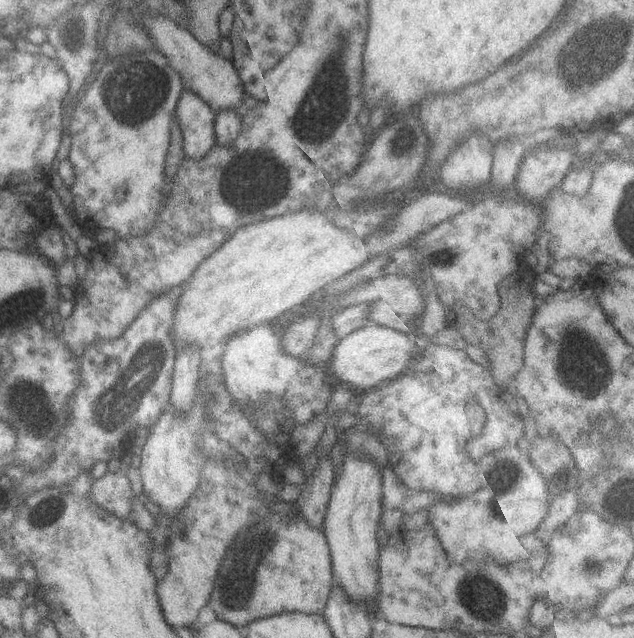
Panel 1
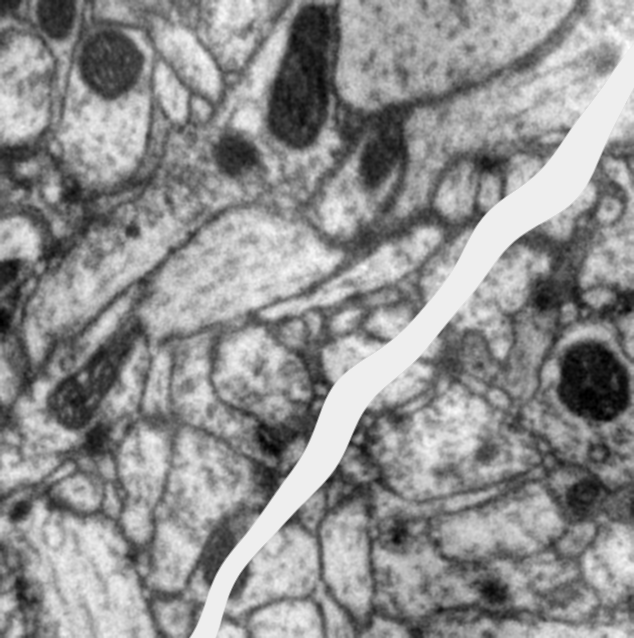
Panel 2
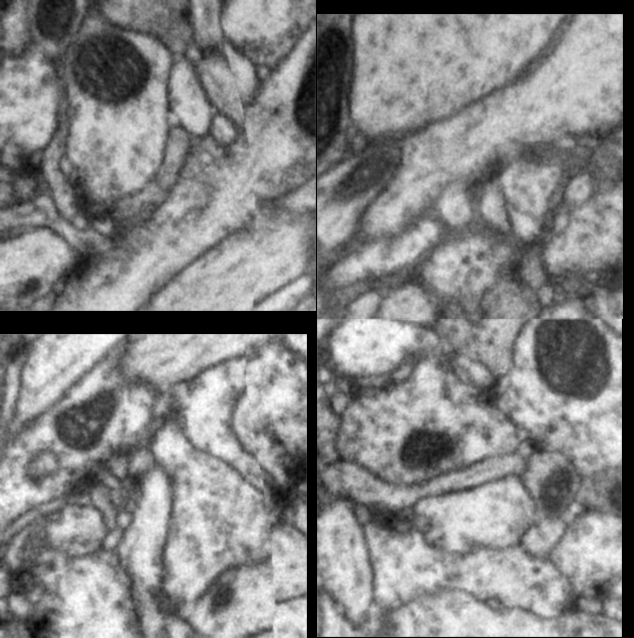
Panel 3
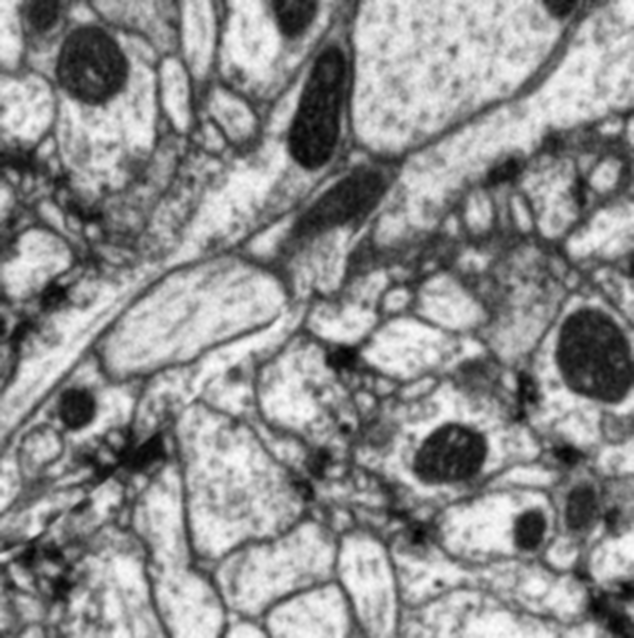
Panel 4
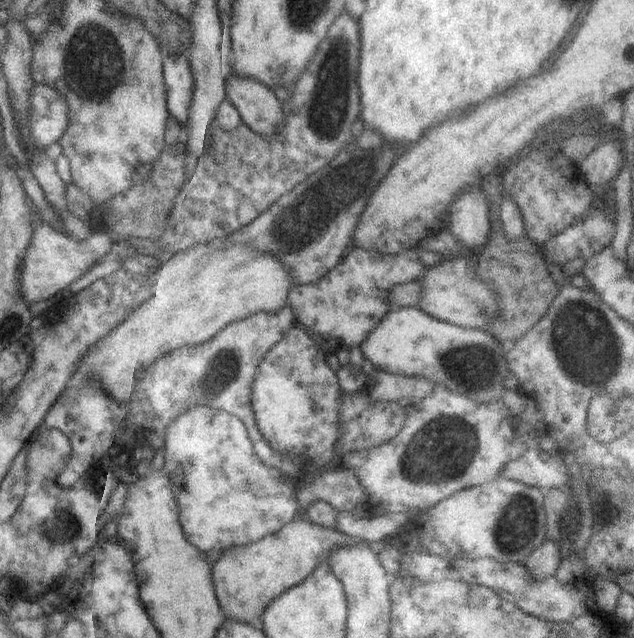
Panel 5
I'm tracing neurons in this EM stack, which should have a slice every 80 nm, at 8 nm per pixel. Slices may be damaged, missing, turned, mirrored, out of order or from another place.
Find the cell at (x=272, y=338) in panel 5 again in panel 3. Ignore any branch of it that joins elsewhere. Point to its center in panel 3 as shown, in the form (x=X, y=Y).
(x=202, y=407)

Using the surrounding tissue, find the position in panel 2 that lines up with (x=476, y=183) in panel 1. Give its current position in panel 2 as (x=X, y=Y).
(x=465, y=197)

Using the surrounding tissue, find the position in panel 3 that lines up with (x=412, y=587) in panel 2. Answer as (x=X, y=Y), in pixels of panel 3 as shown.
(x=407, y=573)

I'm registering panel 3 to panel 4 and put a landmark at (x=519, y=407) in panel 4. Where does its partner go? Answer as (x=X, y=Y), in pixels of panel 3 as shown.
(x=494, y=402)

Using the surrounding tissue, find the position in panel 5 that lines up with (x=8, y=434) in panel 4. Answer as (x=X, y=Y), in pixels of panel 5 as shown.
(x=16, y=441)

